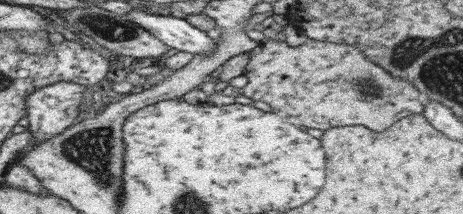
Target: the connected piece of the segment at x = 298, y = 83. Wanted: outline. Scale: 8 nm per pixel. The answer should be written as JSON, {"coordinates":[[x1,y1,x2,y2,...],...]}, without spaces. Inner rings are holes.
{"coordinates":[[307,39,306,42,298,46,290,47,285,41,265,40,259,42,255,48,248,51,248,54,249,60,243,70,243,75,247,77,247,84,243,88,240,88,241,95,250,98,251,104,255,106,276,111,283,116,294,116,304,129,318,128,324,131,331,128,331,126,361,124,361,126,369,128,369,130,373,130,373,132,381,132,381,130,384,130,383,126,389,128,393,122,397,122,397,120,401,120,401,118,409,114,422,114,423,112,423,97,415,86,411,86,407,80,401,80,401,78,391,76,389,72,385,72,379,65,373,64,373,62,365,58,365,54,361,50,357,50,355,46,349,46,349,44,341,44,339,42,335,44,333,42,323,42,323,40]]}

